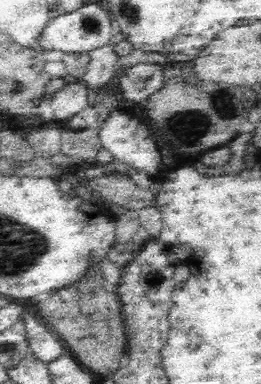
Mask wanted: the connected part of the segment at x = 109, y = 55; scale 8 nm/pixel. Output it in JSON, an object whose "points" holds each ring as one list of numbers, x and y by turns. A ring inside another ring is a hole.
{"points":[[103,45,102,47,87,51,89,62,85,75,80,78,88,85,91,93,96,87,106,86,106,83,117,73,118,54,114,51,114,45]]}

